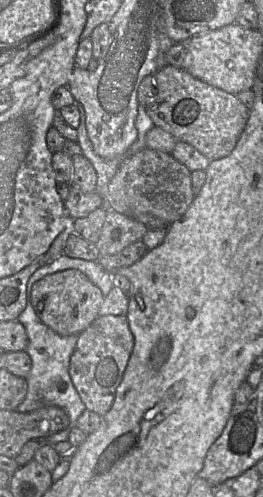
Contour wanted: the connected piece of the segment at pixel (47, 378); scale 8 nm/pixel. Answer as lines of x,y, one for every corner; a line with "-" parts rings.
28,295
27,305
18,316
18,321
23,324
28,335
26,352
31,358
32,366
26,377
28,384
27,394
16,410
21,413
28,413
47,405
54,405
64,409
69,416
69,428
43,438
51,443
65,441
68,439
70,428
76,426
77,419
86,409
71,381
68,371
78,335
60,336
44,325
37,317
31,298
28,298

